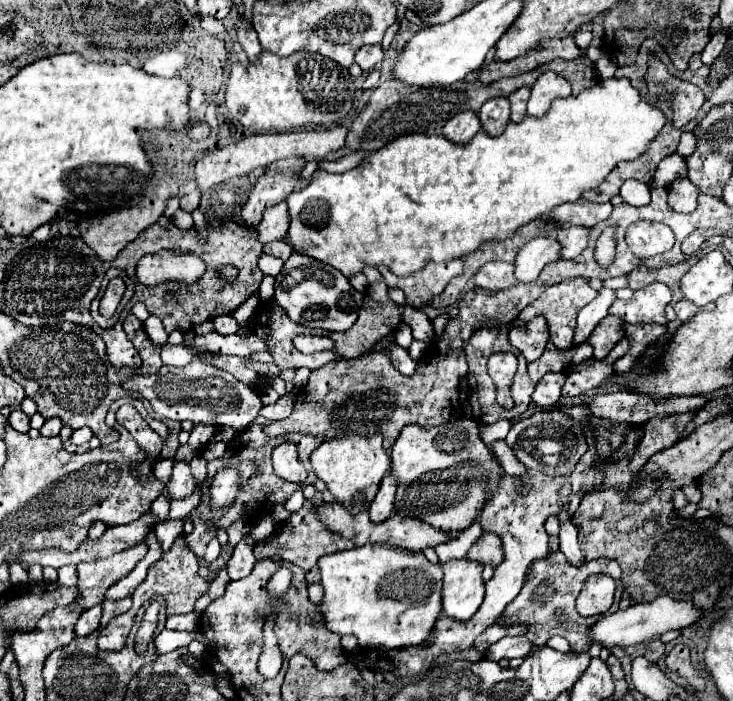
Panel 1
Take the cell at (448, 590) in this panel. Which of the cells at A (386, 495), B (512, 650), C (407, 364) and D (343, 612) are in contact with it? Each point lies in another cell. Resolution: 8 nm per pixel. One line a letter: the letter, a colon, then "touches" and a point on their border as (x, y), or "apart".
A: apart
B: apart
C: apart
D: touches (441, 588)

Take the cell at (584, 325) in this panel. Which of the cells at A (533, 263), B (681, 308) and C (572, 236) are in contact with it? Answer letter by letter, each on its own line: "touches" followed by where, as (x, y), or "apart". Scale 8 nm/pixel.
A: apart
B: apart
C: apart

